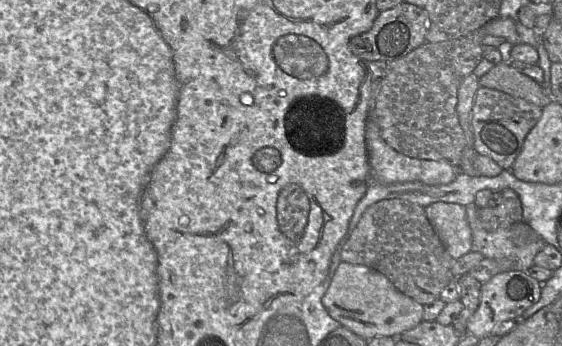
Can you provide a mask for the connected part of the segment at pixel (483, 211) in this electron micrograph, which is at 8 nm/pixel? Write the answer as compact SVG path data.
M510 188L503 190L501 194L499 205L479 208L478 218L487 232L496 232L523 221L523 208L518 194Z

